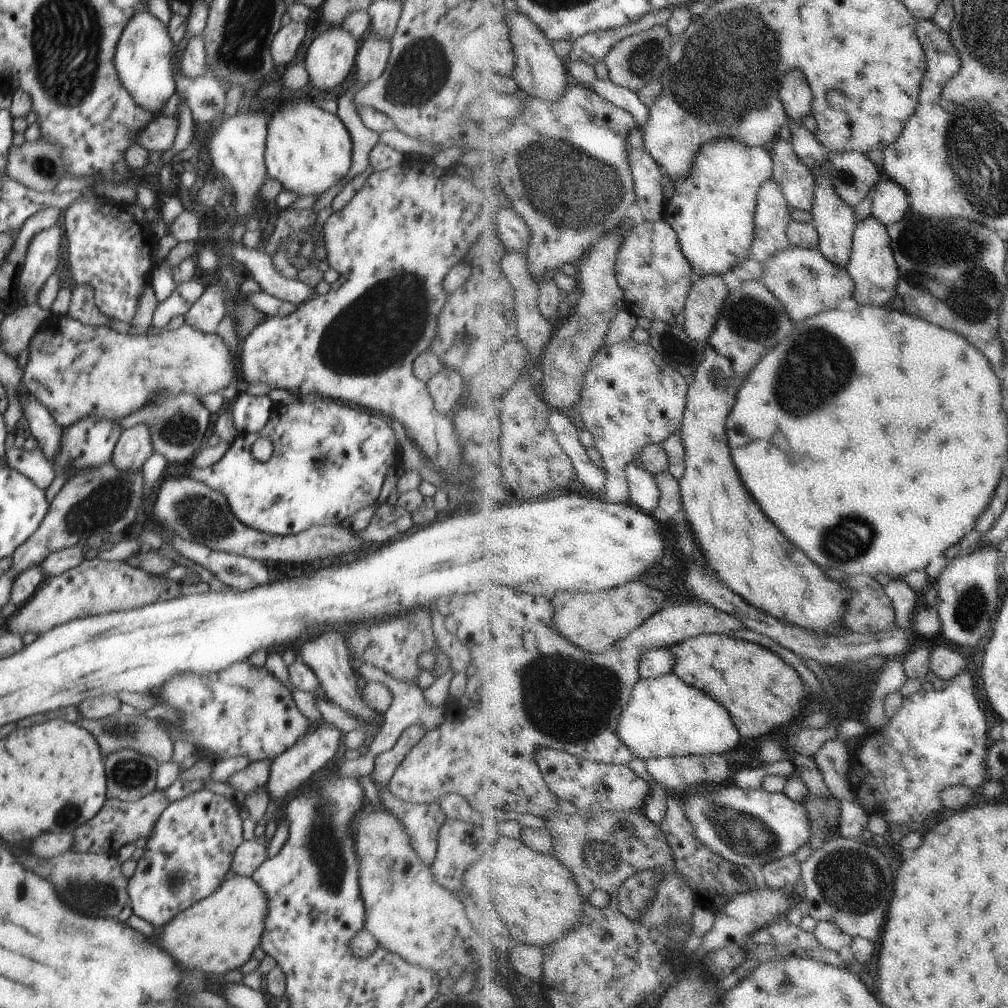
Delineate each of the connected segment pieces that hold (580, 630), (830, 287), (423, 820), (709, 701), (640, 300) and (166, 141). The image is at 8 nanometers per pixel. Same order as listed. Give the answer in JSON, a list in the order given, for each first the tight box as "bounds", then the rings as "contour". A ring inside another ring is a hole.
[{"bounds":[554,580,668,652],"contour":[[[639,580],[634,584],[614,588],[612,592],[558,592],[558,596],[554,598],[554,605],[558,608],[556,622],[560,632],[574,644],[582,644],[586,652],[606,652],[668,608],[665,600],[666,594],[662,590],[656,590]]]},{"bounds":[761,246,858,324],"contour":[[[792,246],[788,250],[776,252],[776,255],[764,263],[764,275],[761,281],[765,282],[766,286],[786,304],[786,310],[797,324],[823,312],[840,308],[844,300],[854,298],[858,290],[849,268],[834,264],[819,248]]]},{"bounds":[376,786,447,866],"contour":[[[376,786],[378,798],[404,824],[417,857],[430,866],[437,852],[437,835],[447,819],[439,803],[412,803],[398,800],[387,786]]]},{"bounds":[620,673,742,761],"contour":[[[670,673],[661,677],[642,679],[638,682],[632,695],[632,702],[622,714],[620,730],[621,738],[638,754],[644,761],[661,759],[662,757],[687,757],[687,756],[710,756],[730,752],[738,748],[742,734],[736,728],[730,712],[724,708],[720,700],[704,692],[702,688],[696,688],[688,684],[686,680],[676,673]]]},{"bounds":[618,221,694,321],"contour":[[[667,221],[644,223],[626,234],[626,246],[618,256],[619,283],[627,296],[626,309],[651,321],[669,321],[685,312],[693,288],[694,266],[684,252],[678,231]]]},{"bounds":[134,112,178,152],"contour":[[[160,112],[134,138],[136,138],[138,146],[146,148],[149,152],[152,150],[166,151],[174,145],[176,134],[178,134],[178,118],[176,116],[164,116]]]}]

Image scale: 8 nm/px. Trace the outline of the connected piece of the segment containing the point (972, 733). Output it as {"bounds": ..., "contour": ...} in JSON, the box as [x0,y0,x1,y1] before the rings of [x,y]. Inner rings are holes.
{"bounds":[852,674,993,827],"contour":[[[958,674],[945,690],[930,689],[927,685],[917,693],[906,697],[902,710],[892,719],[892,724],[880,734],[862,738],[863,743],[855,752],[852,762],[852,782],[857,800],[868,813],[888,812],[888,824],[900,824],[904,827],[914,823],[926,822],[931,814],[944,806],[942,792],[949,787],[963,785],[978,791],[978,786],[986,780],[986,762],[989,749],[993,746],[988,740],[988,720],[978,706],[972,690],[972,676]]]}

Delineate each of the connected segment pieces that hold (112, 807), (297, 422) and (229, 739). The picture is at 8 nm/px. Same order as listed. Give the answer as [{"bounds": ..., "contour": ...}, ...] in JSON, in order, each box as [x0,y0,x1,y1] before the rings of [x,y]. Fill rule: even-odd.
[{"bounds":[74,790,170,856],"contour":[[[154,790],[135,801],[123,801],[118,799],[106,799],[100,812],[74,830],[74,852],[91,852],[92,854],[107,854],[118,856],[118,850],[126,844],[133,844],[140,838],[149,836],[150,831],[154,828],[162,812],[170,804],[166,794],[161,790]]]},{"bounds":[190,396,401,536],"contour":[[[316,396],[314,402],[292,401],[290,404],[273,405],[272,412],[270,412],[270,418],[262,430],[239,434],[231,443],[226,454],[224,454],[216,464],[205,469],[194,466],[190,476],[194,480],[206,484],[208,488],[221,492],[225,496],[226,502],[228,502],[230,506],[230,510],[237,516],[238,520],[242,521],[242,524],[271,535],[296,536],[297,534],[300,534],[300,532],[312,528],[314,525],[330,526],[330,524],[334,524],[334,526],[336,526],[347,524],[347,521],[353,514],[356,514],[359,510],[372,507],[374,502],[378,501],[386,476],[388,476],[388,472],[390,472],[390,468],[394,468],[396,471],[401,465],[400,454],[399,443],[398,440],[396,440],[392,425],[384,416],[356,406],[341,403],[339,400]],[[258,438],[268,438],[268,440],[272,442],[274,452],[272,452],[272,456],[270,456],[268,462],[260,462],[252,456],[252,445]]]},{"bounds":[154,662,312,764],"contour":[[[240,662],[240,664],[234,664],[234,666],[230,666],[228,670],[224,670],[224,672],[220,672],[220,674],[204,674],[204,676],[190,676],[190,674],[184,674],[184,676],[176,676],[176,678],[172,678],[166,686],[162,686],[160,690],[158,690],[158,696],[160,696],[160,700],[154,704],[169,704],[174,709],[176,709],[178,713],[178,723],[173,725],[169,722],[169,720],[165,718],[158,718],[160,720],[160,724],[166,728],[166,732],[168,732],[168,736],[172,738],[172,742],[176,741],[187,741],[189,744],[198,750],[202,748],[203,750],[212,752],[212,757],[216,758],[216,761],[224,760],[225,758],[233,758],[236,756],[246,756],[248,760],[250,760],[250,764],[254,764],[254,762],[260,762],[260,760],[270,760],[272,762],[274,759],[277,759],[286,748],[290,748],[292,744],[296,744],[298,740],[302,740],[302,736],[306,736],[308,734],[308,730],[312,730],[311,722],[302,714],[302,712],[296,706],[294,699],[292,698],[292,689],[286,685],[284,685],[278,678],[274,678],[274,676],[270,676],[264,668],[252,668],[248,662]]]}]

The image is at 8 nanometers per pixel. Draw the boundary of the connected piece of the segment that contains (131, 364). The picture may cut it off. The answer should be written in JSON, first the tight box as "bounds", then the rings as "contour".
{"bounds":[24,315,237,428],"contour":[[[65,315],[59,324],[43,323],[34,332],[29,342],[28,363],[24,369],[24,388],[46,406],[52,418],[62,428],[90,417],[98,420],[119,421],[154,398],[175,397],[178,394],[206,396],[211,392],[222,392],[236,379],[237,357],[230,352],[224,340],[216,333],[204,334],[184,324],[176,330],[151,330],[144,334],[122,334],[108,326],[93,327]]]}

